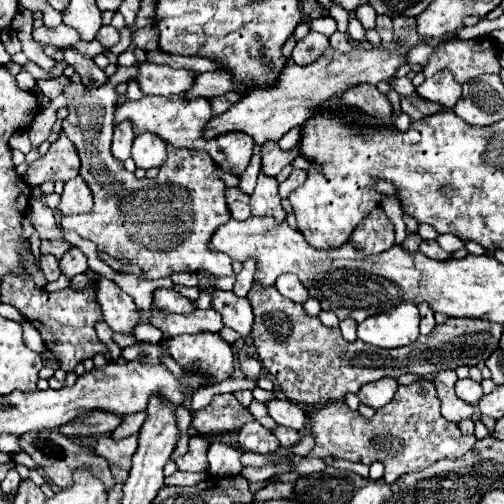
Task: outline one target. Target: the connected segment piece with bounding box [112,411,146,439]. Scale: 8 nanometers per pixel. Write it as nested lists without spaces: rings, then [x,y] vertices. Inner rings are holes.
[[[146,411],[136,413],[136,415],[128,415],[128,417],[124,417],[122,425],[120,425],[116,431],[112,431],[112,439],[124,439],[124,437],[136,435],[136,433],[140,431],[140,427],[142,427],[144,419],[146,419]]]

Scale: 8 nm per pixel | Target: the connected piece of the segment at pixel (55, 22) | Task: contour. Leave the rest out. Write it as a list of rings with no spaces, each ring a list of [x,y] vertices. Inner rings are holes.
[[[46,7],[46,11],[44,11],[42,15],[44,15],[44,17],[42,17],[44,27],[48,27],[48,29],[58,27],[58,25],[62,23],[62,15],[60,15],[60,11],[56,11],[54,7]]]

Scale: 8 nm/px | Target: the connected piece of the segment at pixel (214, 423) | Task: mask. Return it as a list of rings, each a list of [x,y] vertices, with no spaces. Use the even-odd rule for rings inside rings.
[[[232,393],[216,395],[204,409],[192,415],[192,427],[200,437],[234,433],[250,421],[254,421],[252,413],[248,411],[248,407],[240,405],[240,401]]]

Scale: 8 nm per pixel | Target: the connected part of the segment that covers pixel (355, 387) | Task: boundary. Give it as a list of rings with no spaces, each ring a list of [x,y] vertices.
[[[252,285],[248,293],[254,309],[252,339],[258,351],[262,367],[280,383],[280,391],[288,401],[308,407],[322,407],[330,401],[344,399],[348,393],[358,393],[362,385],[406,373],[436,375],[446,369],[458,369],[462,365],[478,365],[486,361],[498,347],[502,325],[484,319],[448,319],[444,325],[436,325],[430,335],[420,335],[416,343],[398,349],[380,349],[362,343],[360,339],[348,343],[342,339],[340,329],[330,329],[320,323],[318,317],[308,317],[302,305],[282,297],[276,287]]]

